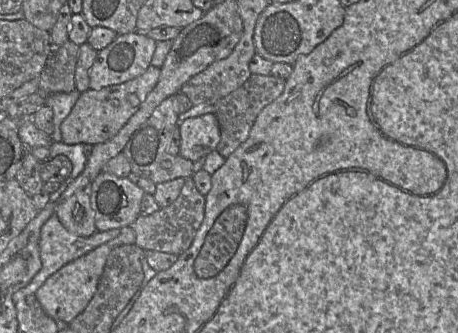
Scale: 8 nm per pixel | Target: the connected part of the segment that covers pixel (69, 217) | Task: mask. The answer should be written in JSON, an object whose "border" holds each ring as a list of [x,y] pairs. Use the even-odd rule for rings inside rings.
{"border":[[[89,188],[56,203],[54,214],[74,235],[88,237],[98,231],[95,225],[95,212],[90,202]]]}

